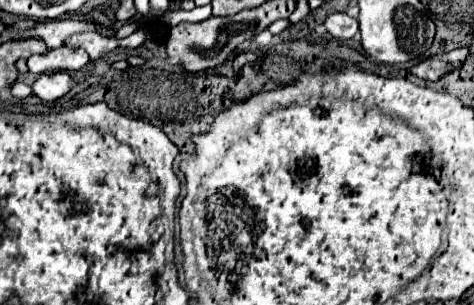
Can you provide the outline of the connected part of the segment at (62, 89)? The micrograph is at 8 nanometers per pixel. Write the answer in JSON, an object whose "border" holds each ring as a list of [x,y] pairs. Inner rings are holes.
{"border":[[[54,71],[54,73],[42,73],[32,85],[32,89],[34,89],[34,95],[40,97],[42,101],[58,101],[66,93],[70,93],[72,85],[74,85],[74,79],[68,73]]]}

